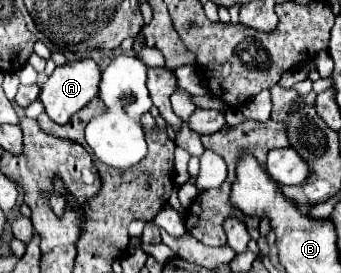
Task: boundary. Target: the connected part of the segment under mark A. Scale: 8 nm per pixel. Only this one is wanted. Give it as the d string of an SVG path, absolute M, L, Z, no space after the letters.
M83 59L77 63L67 63L57 67L53 75L43 83L39 101L45 105L45 113L59 125L65 125L77 111L81 111L93 97L99 93L99 79L101 71L93 59Z

